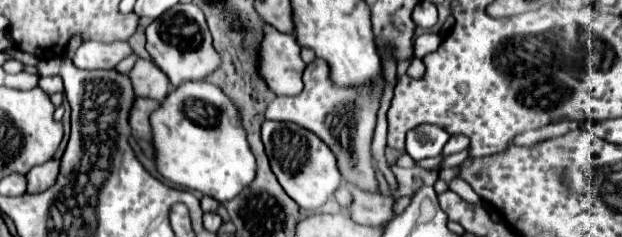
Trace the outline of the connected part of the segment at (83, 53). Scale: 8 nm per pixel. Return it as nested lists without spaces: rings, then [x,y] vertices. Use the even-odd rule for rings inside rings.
[[[88,41],[76,49],[72,63],[78,69],[114,69],[128,55],[132,55],[132,47],[126,41]]]

